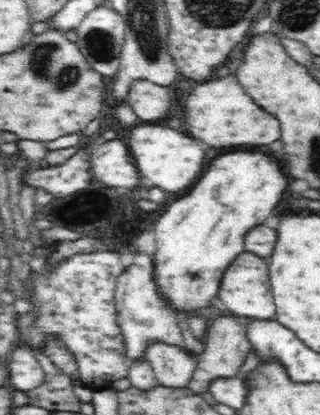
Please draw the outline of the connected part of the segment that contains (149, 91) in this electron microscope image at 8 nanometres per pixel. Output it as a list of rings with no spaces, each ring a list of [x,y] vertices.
[[[143,79],[130,81],[125,101],[128,102],[140,122],[152,122],[166,116],[172,106],[174,88],[163,87]]]

